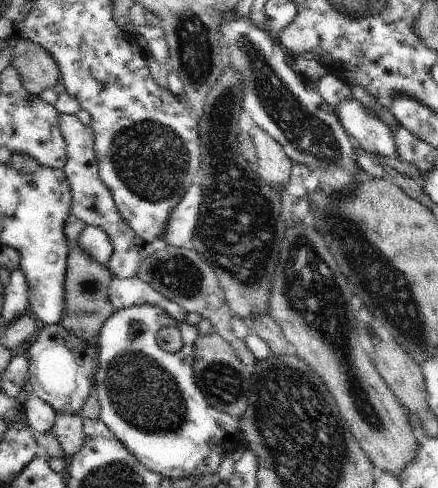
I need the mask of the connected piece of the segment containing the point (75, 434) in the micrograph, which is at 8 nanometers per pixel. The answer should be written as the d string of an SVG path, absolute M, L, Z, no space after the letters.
M57 415L53 430L56 440L64 449L65 458L74 457L84 445L84 418L79 415Z

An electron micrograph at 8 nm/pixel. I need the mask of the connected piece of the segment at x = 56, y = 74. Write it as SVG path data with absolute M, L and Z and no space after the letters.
M28 39L18 41L11 64L18 71L22 86L31 95L40 96L44 90L52 89L61 78L60 67L51 54Z

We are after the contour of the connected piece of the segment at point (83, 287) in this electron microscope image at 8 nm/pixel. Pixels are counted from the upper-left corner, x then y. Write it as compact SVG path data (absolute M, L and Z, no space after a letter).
M71 243L67 256L64 311L59 324L85 339L94 348L98 348L98 337L104 322L116 312L108 297L108 288L113 277L114 274L108 267L93 261L79 243Z

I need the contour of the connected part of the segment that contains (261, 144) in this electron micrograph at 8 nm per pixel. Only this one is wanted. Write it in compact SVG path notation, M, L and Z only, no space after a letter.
M260 125L251 128L249 135L257 150L257 173L267 185L280 192L291 180L291 158L284 152L280 143Z

